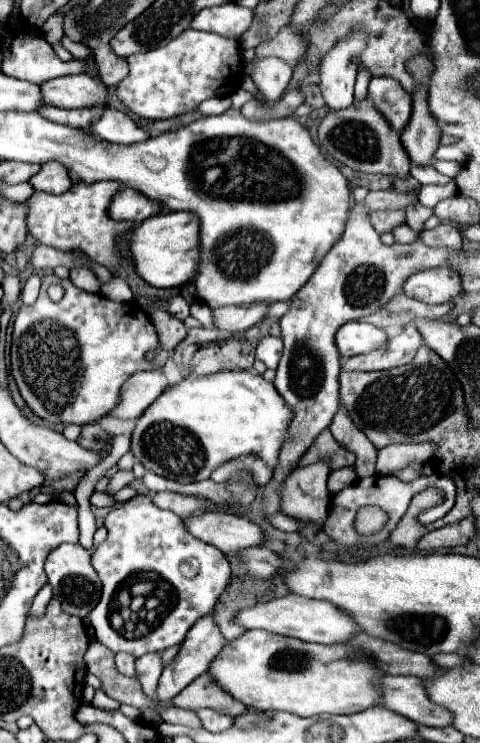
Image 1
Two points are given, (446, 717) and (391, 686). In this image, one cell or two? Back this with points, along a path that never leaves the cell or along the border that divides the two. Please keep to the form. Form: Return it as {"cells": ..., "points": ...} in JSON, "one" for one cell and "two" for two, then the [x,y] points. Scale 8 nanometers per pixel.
{"cells":"one","points":[[437,720],[392,699]]}

